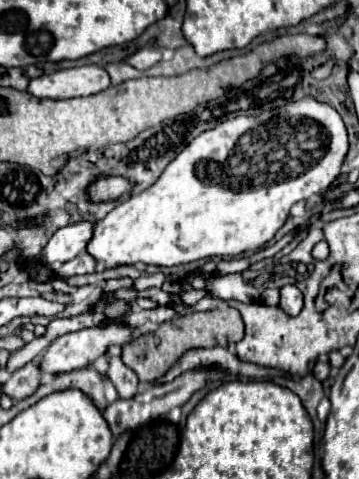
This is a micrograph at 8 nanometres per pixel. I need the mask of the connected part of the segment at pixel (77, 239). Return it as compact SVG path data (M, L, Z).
M88 221L58 229L48 241L48 245L42 249L40 263L52 269L54 265L62 265L74 259L78 253L86 251L86 243L90 241L90 237L92 237L92 223Z

